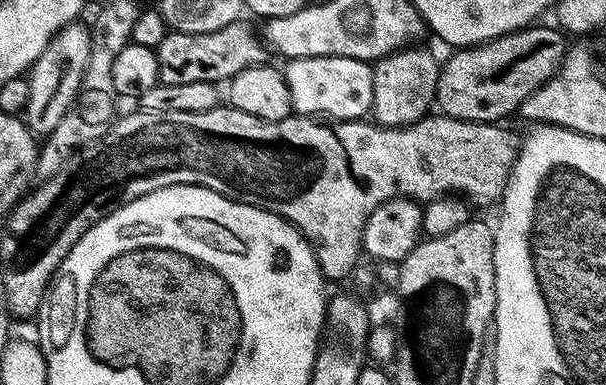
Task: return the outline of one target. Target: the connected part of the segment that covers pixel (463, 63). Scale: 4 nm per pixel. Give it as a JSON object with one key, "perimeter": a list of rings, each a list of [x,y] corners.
{"perimeter":[[[539,26],[510,31],[500,39],[456,50],[451,53],[455,55],[444,58],[435,90],[438,110],[467,123],[499,123],[506,115],[514,116],[525,97],[559,72],[567,55],[569,43],[563,40],[564,32],[554,26]]]}

